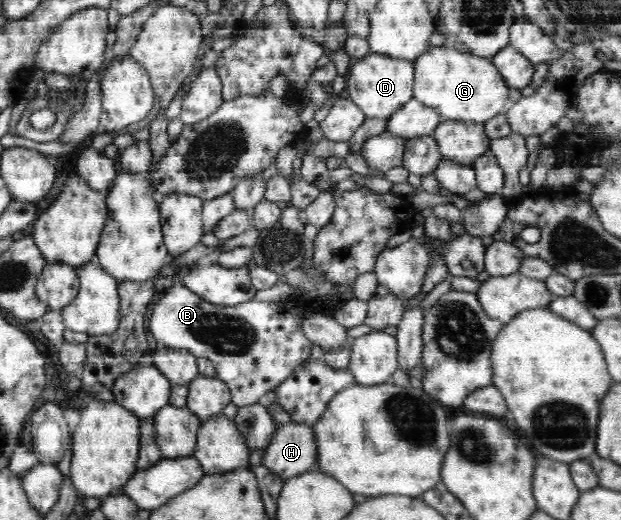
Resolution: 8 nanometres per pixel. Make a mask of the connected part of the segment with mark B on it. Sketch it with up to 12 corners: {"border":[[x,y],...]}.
{"border":[[316,266],[285,275],[280,302],[234,306],[172,286],[150,336],[212,362],[238,407],[310,360],[308,317],[370,301]]}

